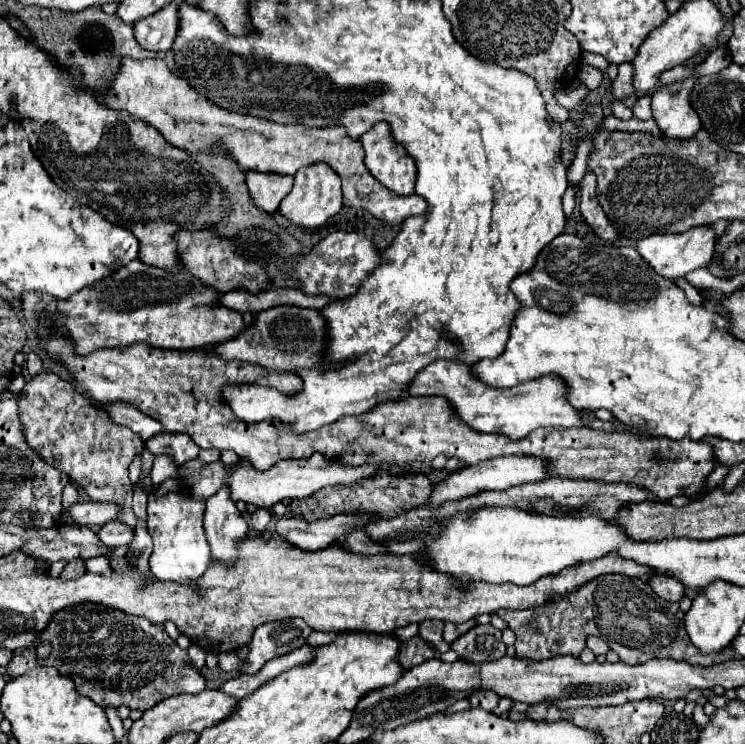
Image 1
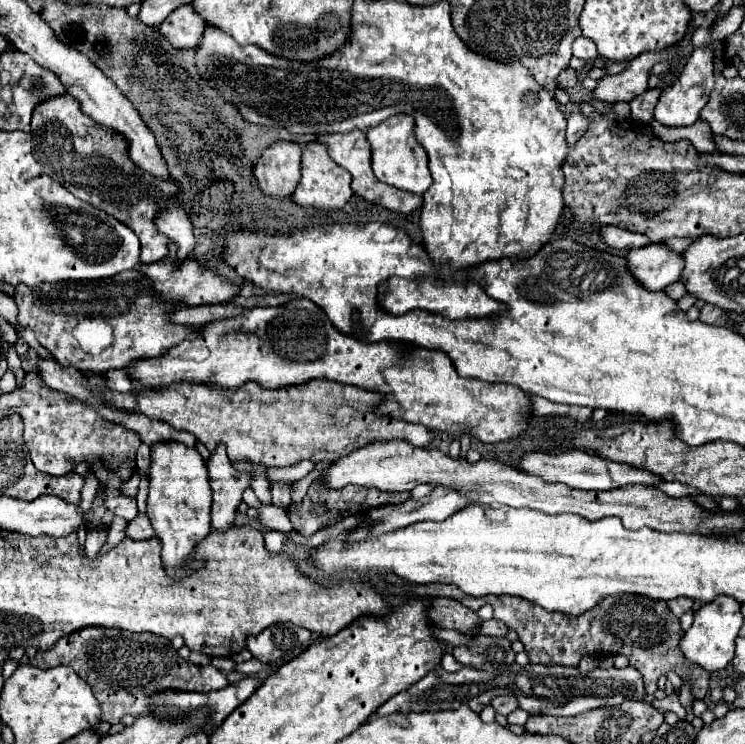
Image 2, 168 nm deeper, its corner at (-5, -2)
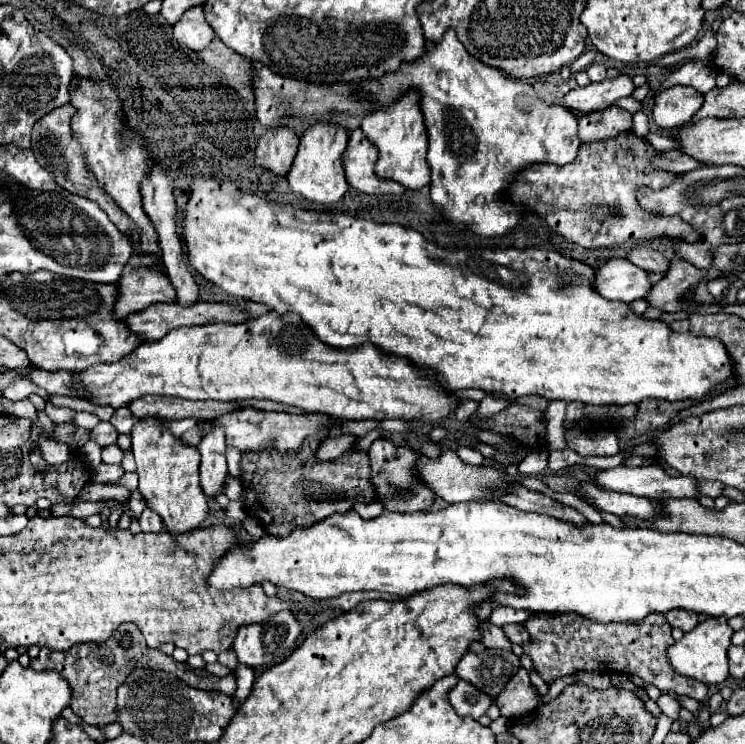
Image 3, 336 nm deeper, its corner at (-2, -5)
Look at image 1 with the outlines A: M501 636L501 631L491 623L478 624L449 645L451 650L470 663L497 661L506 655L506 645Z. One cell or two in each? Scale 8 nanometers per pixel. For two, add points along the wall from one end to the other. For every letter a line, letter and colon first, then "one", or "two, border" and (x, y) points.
A: one

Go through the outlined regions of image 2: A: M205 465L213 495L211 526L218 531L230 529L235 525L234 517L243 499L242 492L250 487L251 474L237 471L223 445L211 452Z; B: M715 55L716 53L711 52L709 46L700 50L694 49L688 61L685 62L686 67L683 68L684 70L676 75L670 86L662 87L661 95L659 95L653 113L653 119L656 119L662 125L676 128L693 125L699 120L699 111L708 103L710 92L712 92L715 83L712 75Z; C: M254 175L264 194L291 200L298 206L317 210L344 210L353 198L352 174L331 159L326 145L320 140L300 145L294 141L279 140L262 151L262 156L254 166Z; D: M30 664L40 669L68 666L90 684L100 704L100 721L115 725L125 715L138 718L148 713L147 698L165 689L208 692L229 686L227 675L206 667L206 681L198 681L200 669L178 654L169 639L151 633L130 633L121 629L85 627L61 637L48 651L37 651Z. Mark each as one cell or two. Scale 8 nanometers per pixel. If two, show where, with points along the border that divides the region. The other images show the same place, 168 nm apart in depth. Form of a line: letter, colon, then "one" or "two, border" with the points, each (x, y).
A: one
B: one
C: two, border (302, 145), (300, 178), (292, 195)
D: one

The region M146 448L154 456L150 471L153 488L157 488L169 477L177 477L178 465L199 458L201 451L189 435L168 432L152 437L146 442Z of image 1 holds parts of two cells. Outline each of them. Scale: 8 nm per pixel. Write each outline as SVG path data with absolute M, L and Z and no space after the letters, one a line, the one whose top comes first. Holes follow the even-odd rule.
M168 432L152 437L150 441L146 442L146 448L153 456L170 457L177 466L199 458L199 452L201 451L201 448L194 444L189 435Z
M164 455L154 456L154 463L150 471L153 488L157 488L169 477L177 477L178 466L170 457Z

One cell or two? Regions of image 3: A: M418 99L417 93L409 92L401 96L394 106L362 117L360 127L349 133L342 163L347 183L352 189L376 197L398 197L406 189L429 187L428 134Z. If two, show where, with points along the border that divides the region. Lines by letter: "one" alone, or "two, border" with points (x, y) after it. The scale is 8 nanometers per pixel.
A: two, border (360, 126), (360, 129), (377, 150), (374, 173), (381, 179), (397, 181), (405, 189)

